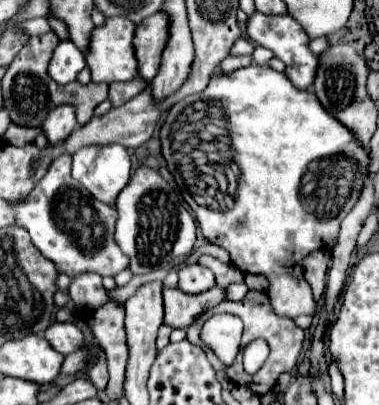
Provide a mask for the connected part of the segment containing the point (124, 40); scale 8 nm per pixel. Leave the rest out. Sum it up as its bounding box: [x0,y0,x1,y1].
[86,17,138,83]

